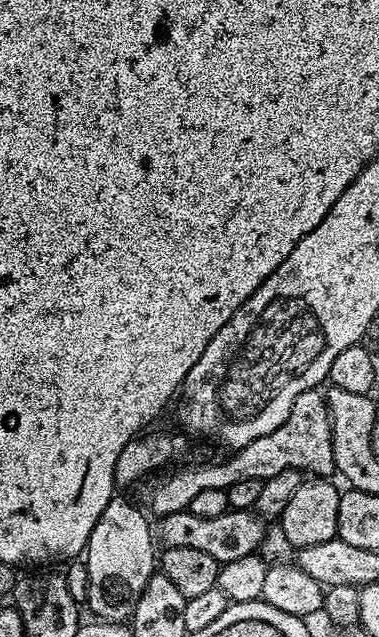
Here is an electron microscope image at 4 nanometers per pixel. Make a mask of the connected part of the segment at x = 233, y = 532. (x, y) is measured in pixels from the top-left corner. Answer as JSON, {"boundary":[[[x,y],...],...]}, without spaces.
{"boundary":[[[184,510],[158,517],[157,540],[163,548],[193,546],[193,550],[210,554],[222,566],[260,551],[259,547],[263,544],[262,523],[264,521],[251,510],[228,510],[225,514],[217,514],[217,518],[197,518],[197,514]]]}

